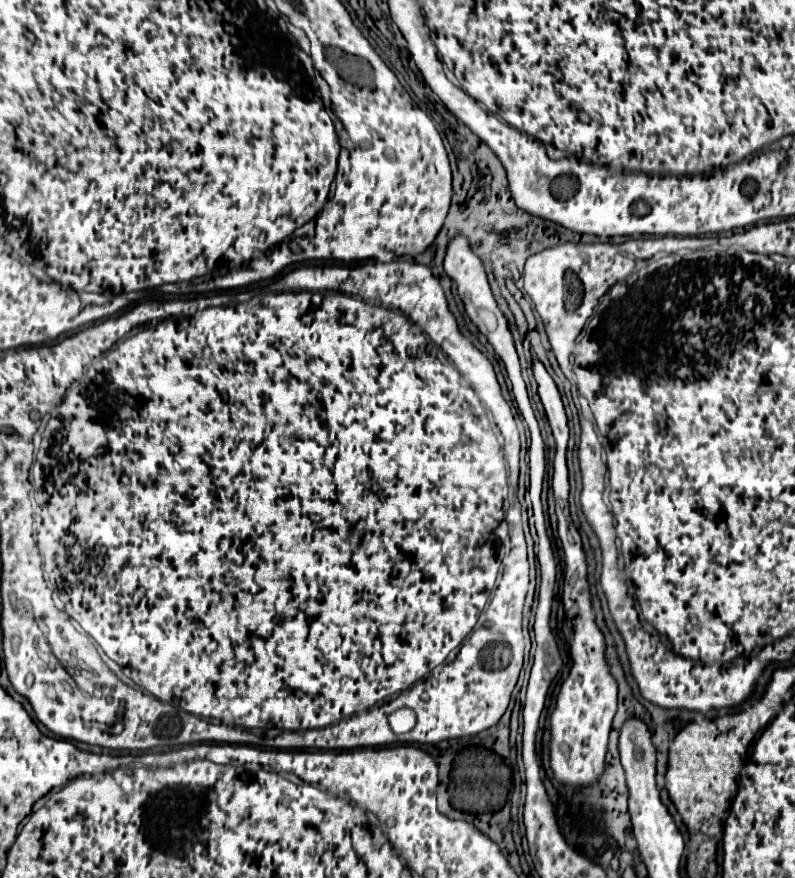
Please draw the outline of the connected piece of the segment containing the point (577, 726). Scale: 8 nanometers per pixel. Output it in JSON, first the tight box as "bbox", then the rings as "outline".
{"bbox":[534,360,616,786],"outline":[[[534,360],[534,376],[538,380],[538,394],[544,404],[548,422],[552,426],[554,438],[556,438],[556,458],[554,458],[554,476],[552,476],[552,488],[554,488],[554,502],[556,502],[556,516],[558,516],[558,536],[564,550],[564,594],[562,604],[564,606],[576,606],[578,614],[574,620],[568,620],[564,624],[564,636],[570,644],[570,658],[572,658],[572,672],[564,680],[556,710],[550,716],[550,766],[558,780],[568,782],[572,786],[582,786],[586,782],[598,780],[604,770],[604,756],[608,748],[608,734],[612,730],[612,720],[616,714],[616,680],[610,674],[610,664],[606,660],[606,642],[604,634],[596,626],[596,614],[590,600],[590,586],[588,586],[588,562],[586,552],[582,548],[582,538],[578,530],[574,528],[574,522],[570,518],[570,482],[568,482],[568,466],[566,466],[566,446],[568,446],[568,418],[566,410],[560,398],[560,392],[552,380],[552,376],[546,372],[546,368]]]}

